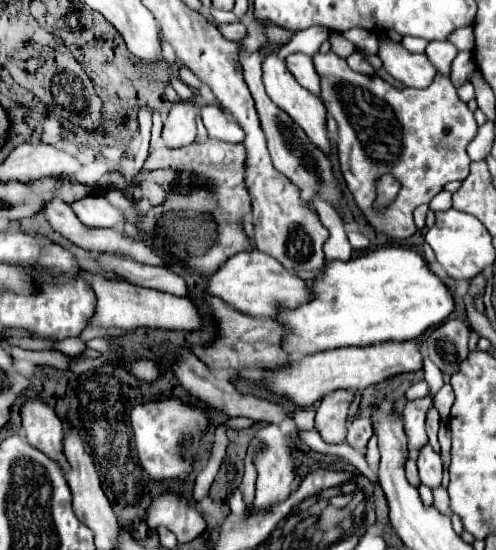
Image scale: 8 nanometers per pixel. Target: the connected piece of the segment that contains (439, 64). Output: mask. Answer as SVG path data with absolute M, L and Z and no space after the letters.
M429 42L425 54L435 64L435 68L439 72L443 72L443 76L451 74L451 62L457 56L457 48L453 44L449 44L449 42Z

